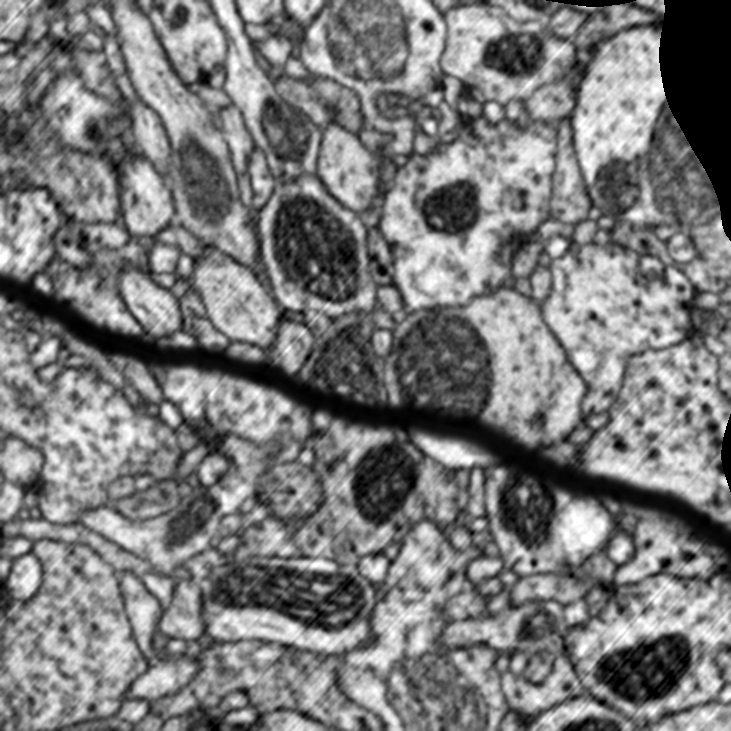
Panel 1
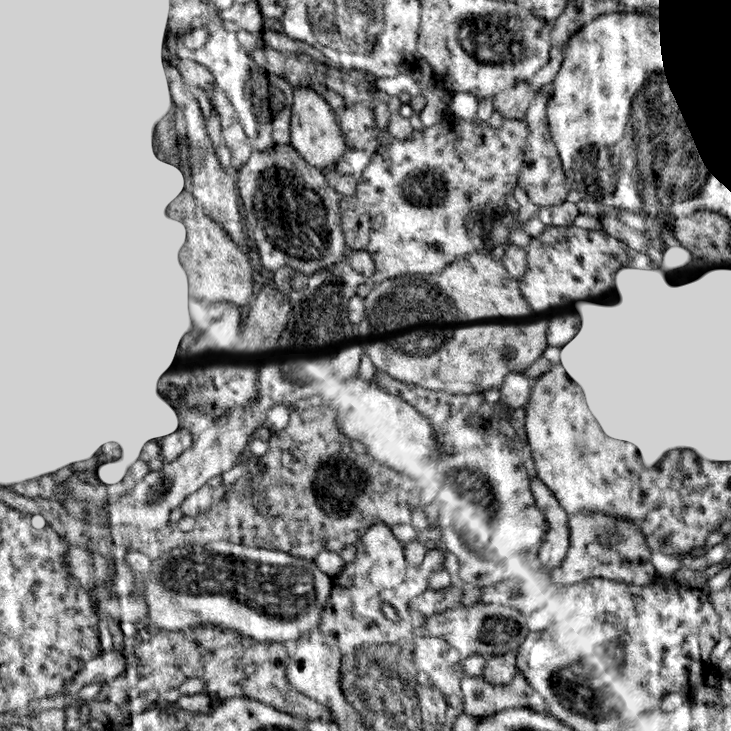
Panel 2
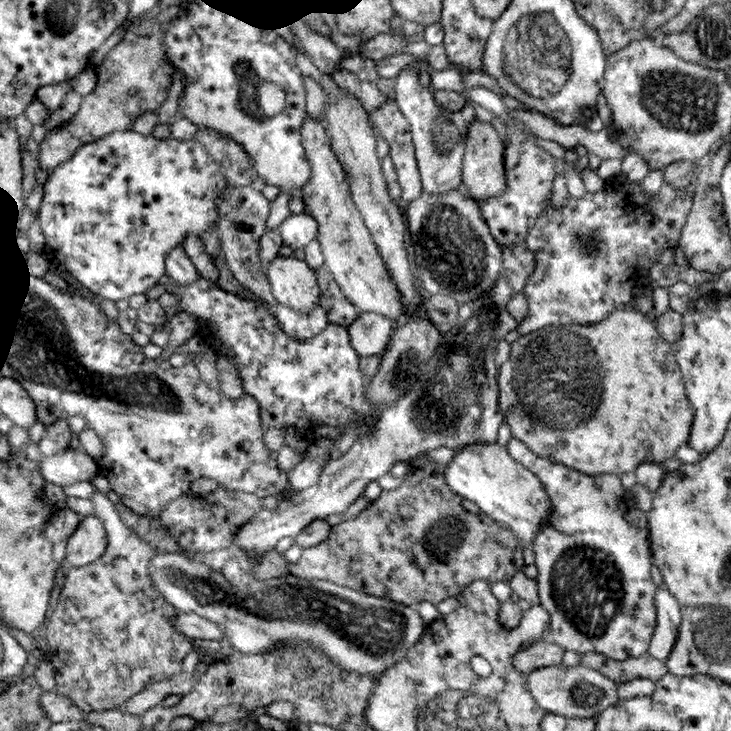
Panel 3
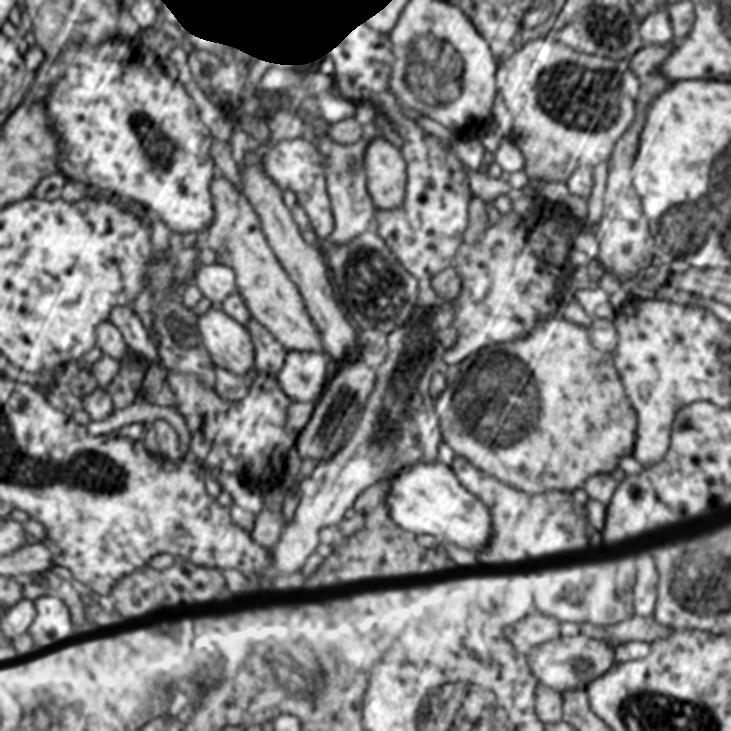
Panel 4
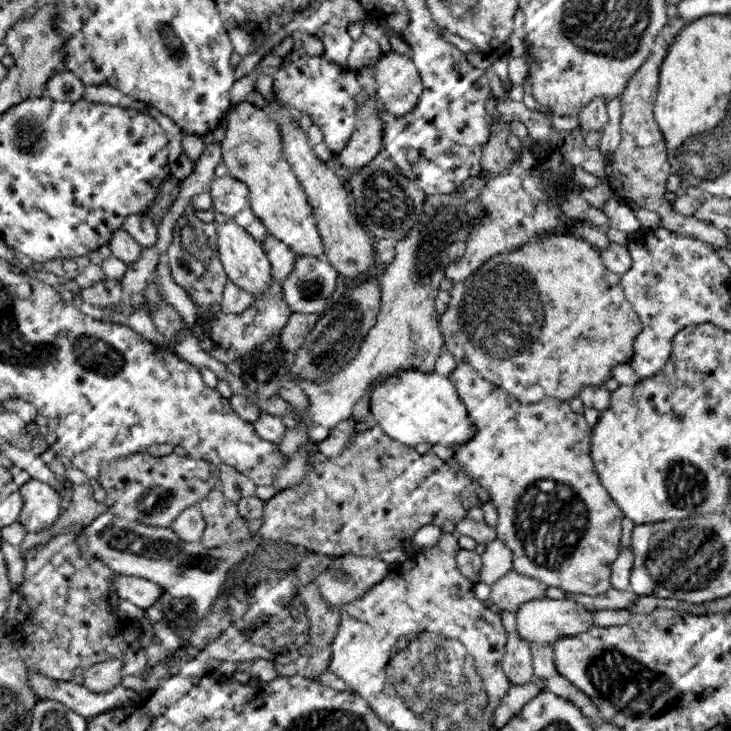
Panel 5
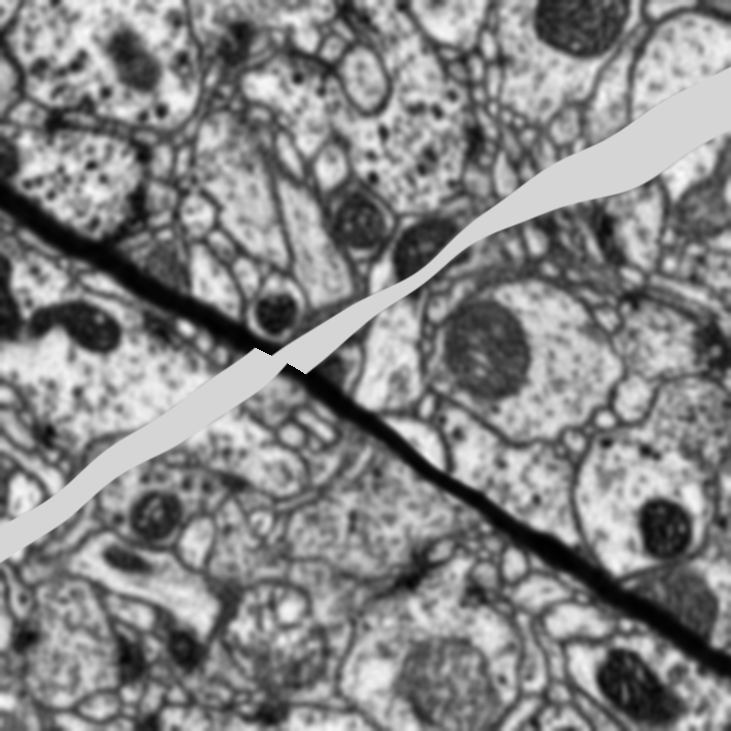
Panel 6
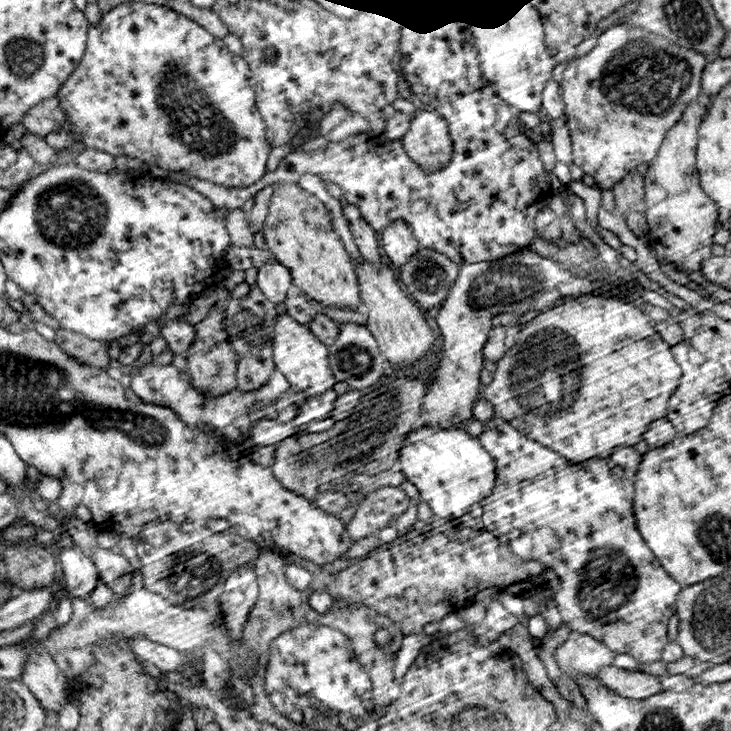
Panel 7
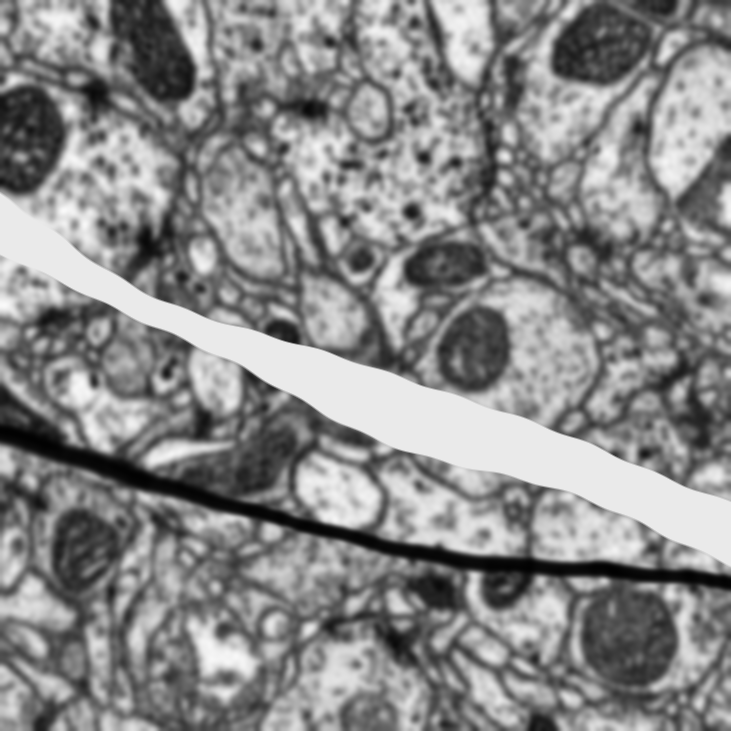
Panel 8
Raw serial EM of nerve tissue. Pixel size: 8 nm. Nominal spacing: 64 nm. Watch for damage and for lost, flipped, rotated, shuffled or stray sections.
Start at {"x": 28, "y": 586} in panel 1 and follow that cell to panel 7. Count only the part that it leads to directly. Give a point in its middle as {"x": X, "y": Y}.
{"x": 81, "y": 575}

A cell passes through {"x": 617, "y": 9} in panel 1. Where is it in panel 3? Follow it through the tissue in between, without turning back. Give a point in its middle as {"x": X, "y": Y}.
{"x": 705, "y": 240}

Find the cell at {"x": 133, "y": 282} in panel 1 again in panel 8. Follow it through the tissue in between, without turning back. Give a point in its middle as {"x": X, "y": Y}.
{"x": 217, "y": 379}

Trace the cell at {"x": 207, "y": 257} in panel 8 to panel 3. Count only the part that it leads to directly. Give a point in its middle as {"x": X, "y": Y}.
{"x": 298, "y": 231}

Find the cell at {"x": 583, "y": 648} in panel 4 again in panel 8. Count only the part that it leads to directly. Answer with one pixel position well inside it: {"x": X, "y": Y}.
{"x": 537, "y": 691}

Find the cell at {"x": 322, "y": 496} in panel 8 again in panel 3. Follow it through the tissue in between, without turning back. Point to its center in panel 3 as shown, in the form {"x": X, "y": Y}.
{"x": 484, "y": 473}

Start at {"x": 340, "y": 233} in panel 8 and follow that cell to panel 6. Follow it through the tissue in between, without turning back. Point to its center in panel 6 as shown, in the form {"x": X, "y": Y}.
{"x": 333, "y": 167}

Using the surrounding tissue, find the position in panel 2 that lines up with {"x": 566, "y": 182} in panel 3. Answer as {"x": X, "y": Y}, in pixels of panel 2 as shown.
{"x": 395, "y": 133}

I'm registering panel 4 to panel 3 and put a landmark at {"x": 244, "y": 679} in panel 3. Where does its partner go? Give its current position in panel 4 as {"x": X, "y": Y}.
{"x": 239, "y": 698}

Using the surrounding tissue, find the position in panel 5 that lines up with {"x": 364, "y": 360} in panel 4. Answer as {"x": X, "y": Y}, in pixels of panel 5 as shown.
{"x": 371, "y": 271}

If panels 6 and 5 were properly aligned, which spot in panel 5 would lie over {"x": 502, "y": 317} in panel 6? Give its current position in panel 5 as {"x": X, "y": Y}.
{"x": 519, "y": 275}

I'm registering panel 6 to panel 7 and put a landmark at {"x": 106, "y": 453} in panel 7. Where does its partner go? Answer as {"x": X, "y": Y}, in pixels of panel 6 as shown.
{"x": 53, "y": 355}

